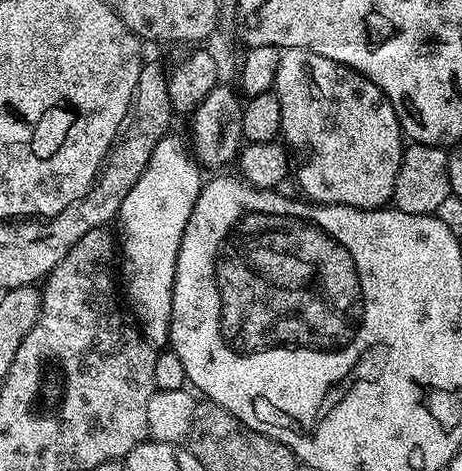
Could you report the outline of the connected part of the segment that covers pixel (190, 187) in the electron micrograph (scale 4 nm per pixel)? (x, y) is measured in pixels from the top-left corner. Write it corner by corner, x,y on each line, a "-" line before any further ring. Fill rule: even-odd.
176,133
161,139
143,177
139,177
135,189
127,193
119,216
122,235
119,271
125,274
123,295
129,298
128,310
131,315
133,310
132,318
139,324
141,334
155,349
164,348
169,341
177,259
185,231
202,197
203,168
186,143

